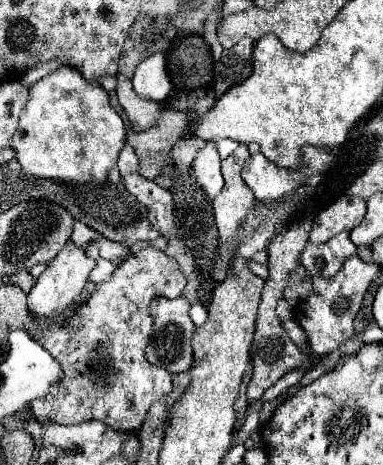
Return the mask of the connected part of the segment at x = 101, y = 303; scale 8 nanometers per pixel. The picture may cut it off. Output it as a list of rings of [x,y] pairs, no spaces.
[[[146,247],[122,259],[110,281],[100,283],[74,315],[28,333],[62,367],[62,377],[52,385],[48,397],[32,401],[30,409],[36,419],[60,425],[96,419],[116,431],[140,431],[148,409],[172,391],[172,375],[162,367],[150,365],[144,357],[144,347],[152,331],[148,307],[156,297],[176,299],[184,287],[186,277],[178,263],[166,253]]]

